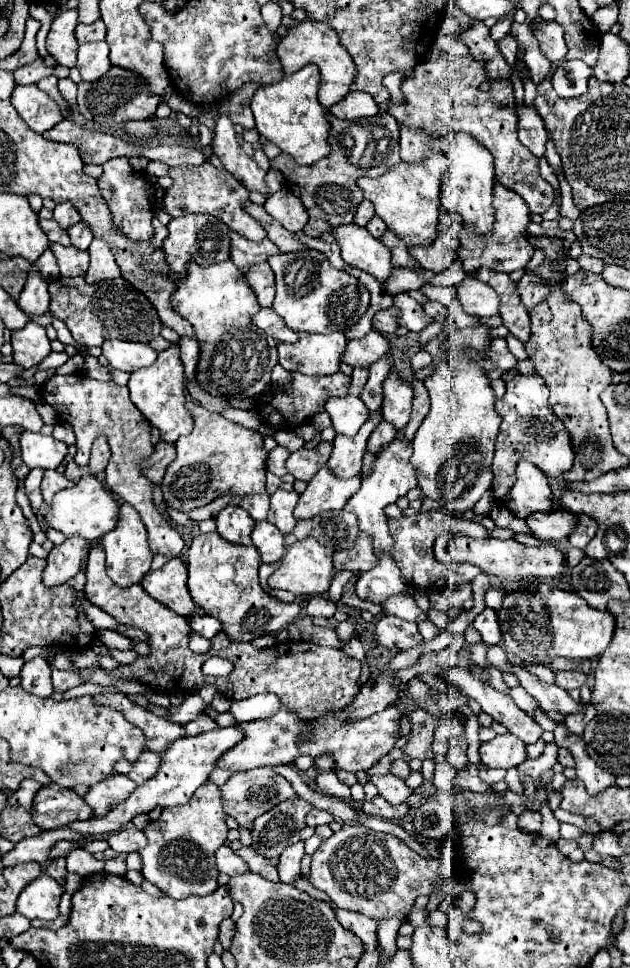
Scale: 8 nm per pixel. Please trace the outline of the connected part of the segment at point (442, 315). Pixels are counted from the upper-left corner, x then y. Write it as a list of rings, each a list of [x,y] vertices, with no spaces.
[[[427,302],[427,304],[423,306],[423,310],[425,310],[425,314],[431,316],[435,322],[443,322],[443,320],[447,318],[447,308],[443,308],[443,304],[439,304],[439,302]]]

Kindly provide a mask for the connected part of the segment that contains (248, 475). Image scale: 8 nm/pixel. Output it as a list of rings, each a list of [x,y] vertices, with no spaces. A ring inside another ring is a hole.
[[[187,402],[185,408],[195,420],[195,428],[189,436],[181,436],[175,446],[177,458],[167,466],[161,490],[165,502],[179,510],[189,512],[207,506],[219,496],[249,496],[265,492],[267,474],[267,450],[263,448],[263,434],[243,428],[221,414],[205,410],[197,402]]]

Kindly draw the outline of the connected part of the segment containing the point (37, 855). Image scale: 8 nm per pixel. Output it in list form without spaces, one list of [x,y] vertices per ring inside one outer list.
[[[57,828],[57,830],[47,830],[47,832],[41,832],[39,836],[35,838],[27,838],[27,840],[21,840],[15,844],[15,848],[7,854],[1,856],[1,862],[3,866],[15,866],[15,864],[23,864],[23,862],[39,862],[39,864],[45,864],[47,862],[47,854],[51,850],[51,846],[59,840],[71,840],[75,842],[75,834],[71,834],[67,828]]]

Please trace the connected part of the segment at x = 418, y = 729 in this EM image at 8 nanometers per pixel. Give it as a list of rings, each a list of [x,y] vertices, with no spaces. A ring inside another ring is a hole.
[[[415,708],[409,714],[409,718],[413,724],[413,730],[411,730],[411,738],[403,746],[403,754],[407,756],[407,760],[411,760],[411,758],[417,758],[417,760],[433,758],[433,752],[431,752],[433,732],[441,724],[441,720],[431,716],[431,714],[425,714],[421,708]]]

